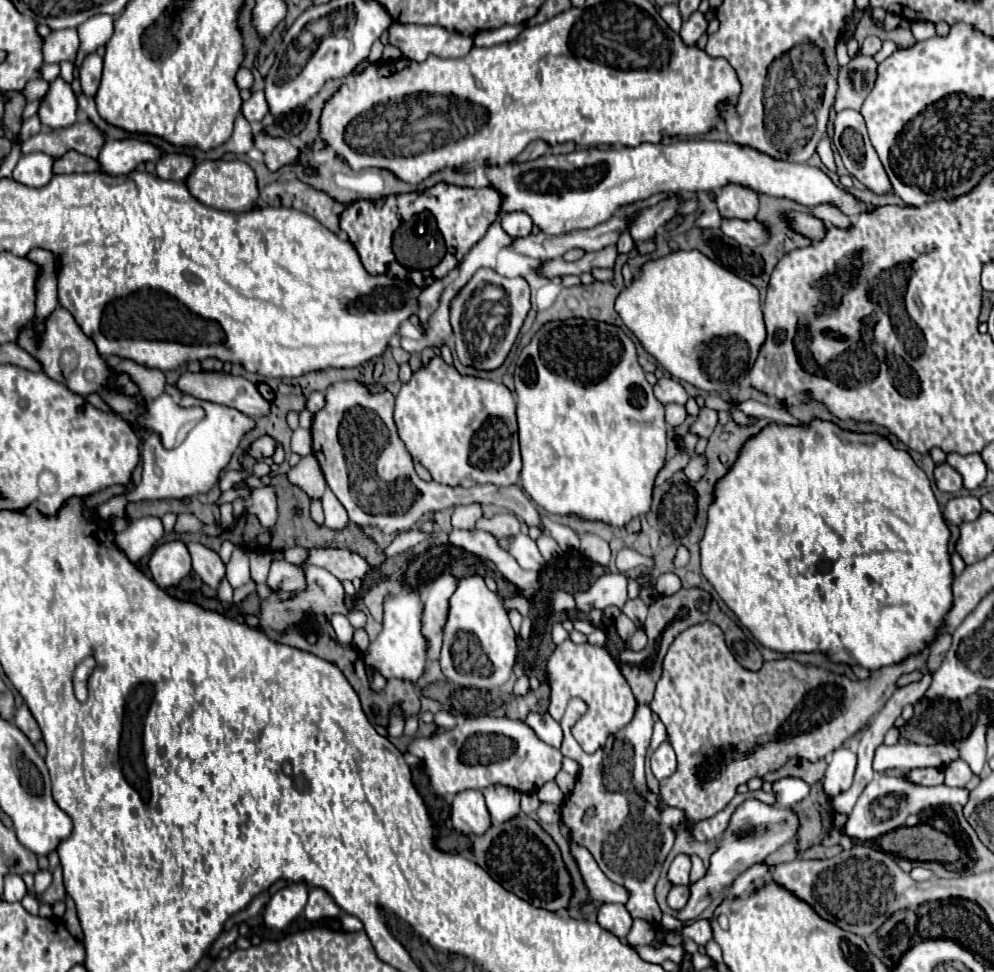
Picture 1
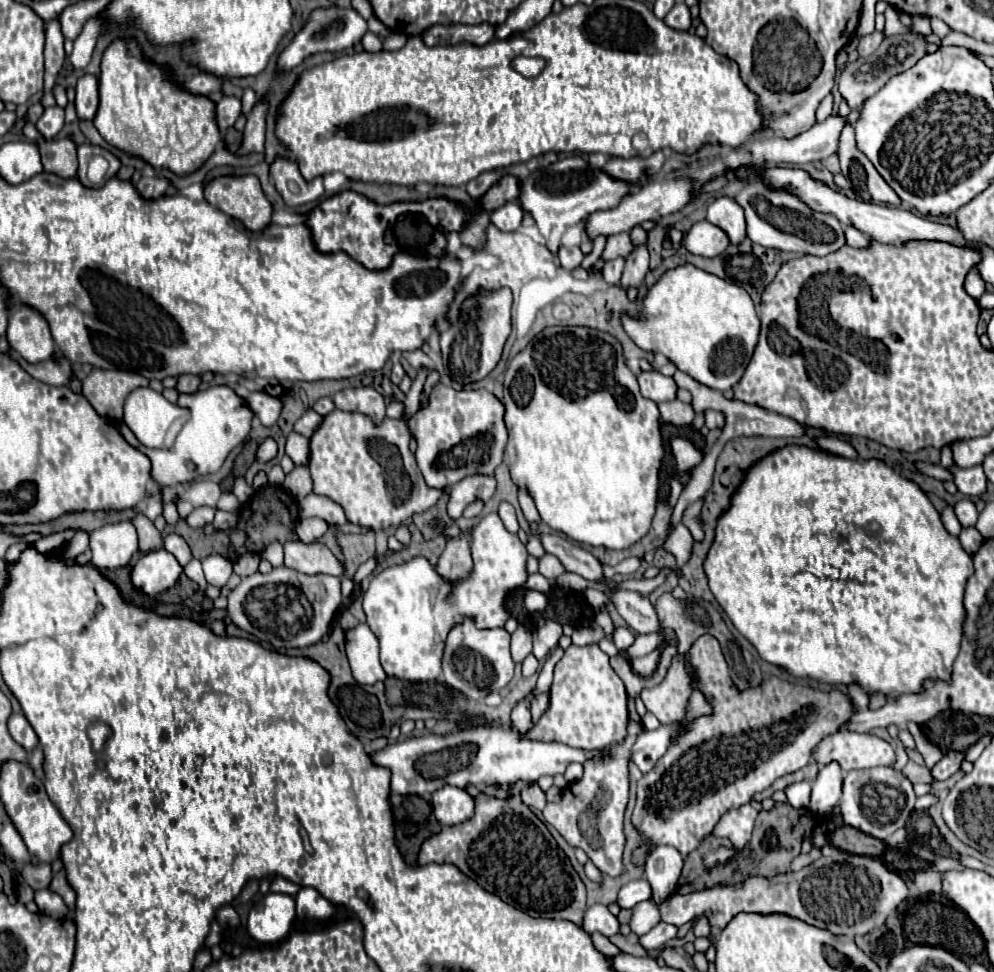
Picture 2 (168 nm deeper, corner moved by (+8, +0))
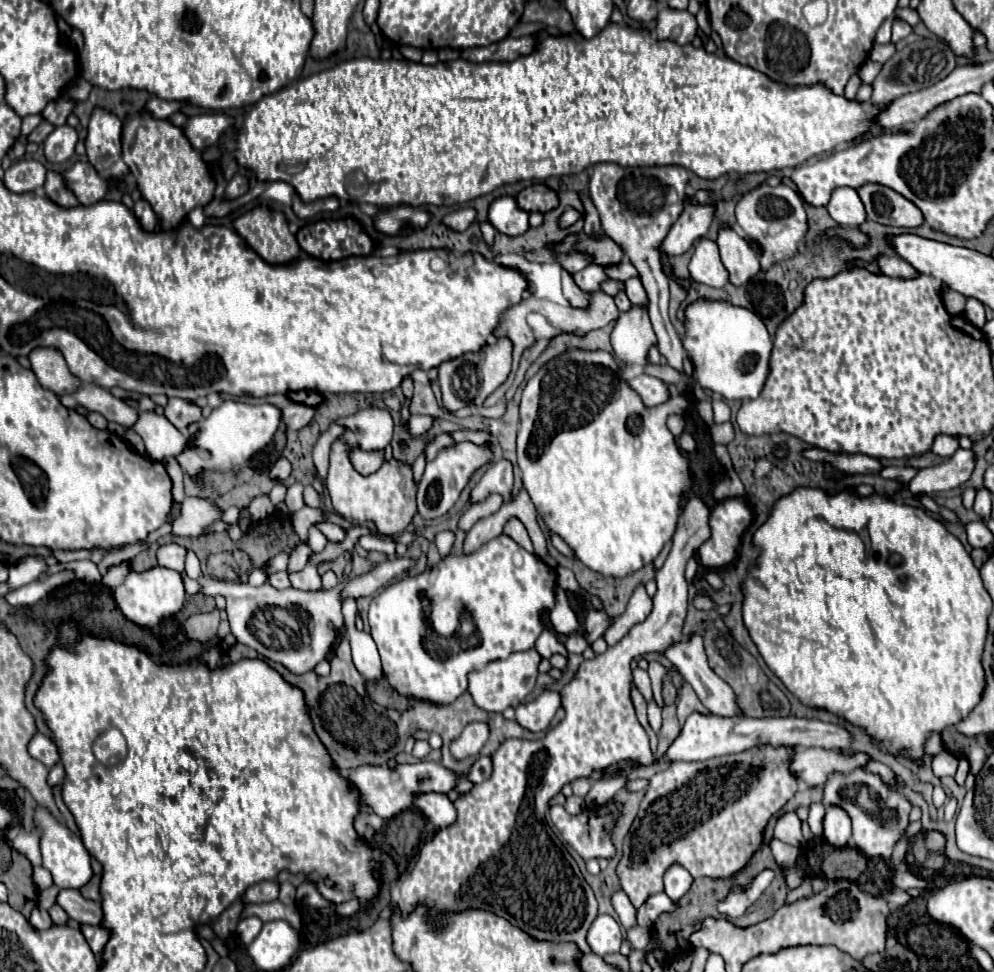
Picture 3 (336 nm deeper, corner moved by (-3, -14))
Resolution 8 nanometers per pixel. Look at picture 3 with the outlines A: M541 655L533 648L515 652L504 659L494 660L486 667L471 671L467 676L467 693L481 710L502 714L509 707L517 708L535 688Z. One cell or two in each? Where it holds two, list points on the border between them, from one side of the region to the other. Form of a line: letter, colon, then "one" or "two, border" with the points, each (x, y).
A: one

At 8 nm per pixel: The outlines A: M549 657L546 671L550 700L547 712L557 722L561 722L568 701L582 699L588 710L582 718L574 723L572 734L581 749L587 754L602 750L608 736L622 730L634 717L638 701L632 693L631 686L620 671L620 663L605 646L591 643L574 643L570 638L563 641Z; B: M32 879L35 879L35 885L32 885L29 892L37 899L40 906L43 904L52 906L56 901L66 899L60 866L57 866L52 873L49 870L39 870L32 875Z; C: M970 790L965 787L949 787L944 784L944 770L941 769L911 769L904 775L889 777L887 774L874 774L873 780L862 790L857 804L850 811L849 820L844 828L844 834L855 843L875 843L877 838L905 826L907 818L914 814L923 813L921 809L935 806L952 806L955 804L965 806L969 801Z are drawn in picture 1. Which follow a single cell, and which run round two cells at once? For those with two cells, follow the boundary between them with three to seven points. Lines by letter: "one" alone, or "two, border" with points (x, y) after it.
A: one
B: two, border (52, 873), (51, 883), (46, 889), (38, 893), (32, 888)
C: two, border (904, 774), (914, 784), (943, 784)

